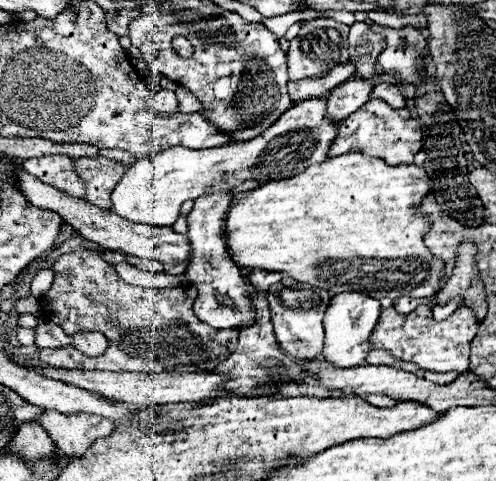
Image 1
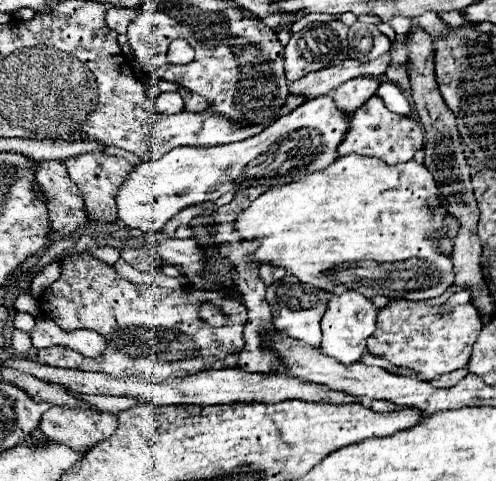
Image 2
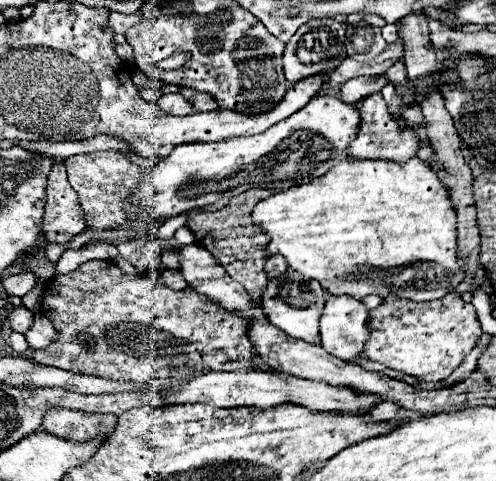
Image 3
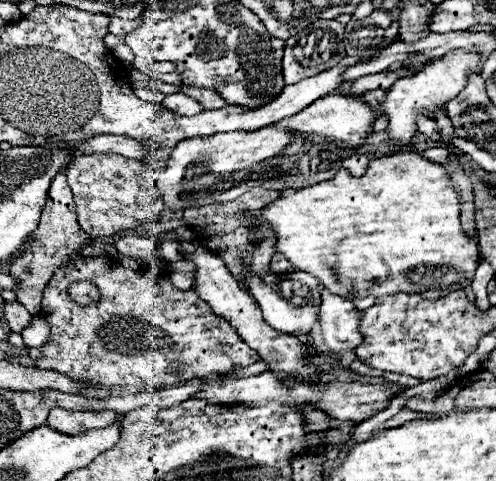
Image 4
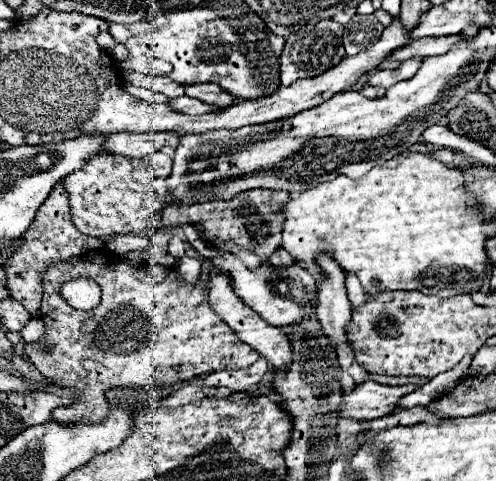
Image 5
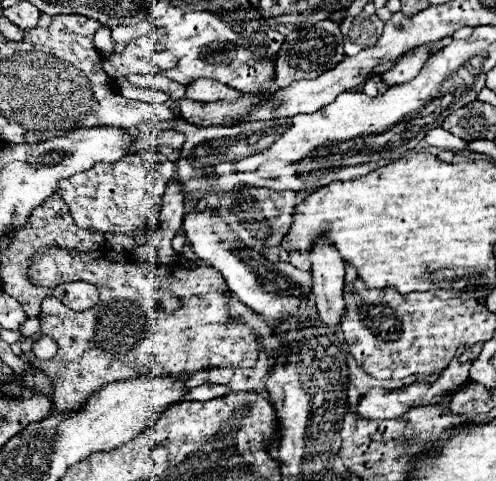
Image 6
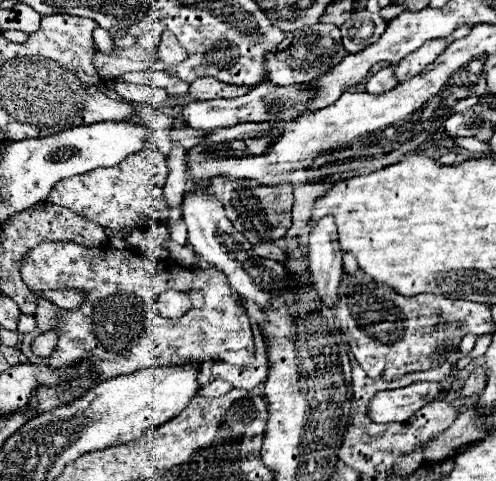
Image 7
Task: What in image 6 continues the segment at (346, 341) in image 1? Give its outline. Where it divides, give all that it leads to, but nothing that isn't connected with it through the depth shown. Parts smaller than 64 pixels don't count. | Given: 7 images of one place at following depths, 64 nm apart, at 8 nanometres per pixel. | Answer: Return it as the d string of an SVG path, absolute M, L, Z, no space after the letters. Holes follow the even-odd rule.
M318 240L310 252L312 292L320 320L336 330L344 318L344 260L328 240Z

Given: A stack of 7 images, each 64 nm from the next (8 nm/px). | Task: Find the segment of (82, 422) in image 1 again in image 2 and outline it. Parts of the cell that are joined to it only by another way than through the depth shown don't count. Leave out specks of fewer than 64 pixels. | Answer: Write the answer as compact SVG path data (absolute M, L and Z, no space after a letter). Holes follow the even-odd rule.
M50 408L40 420L40 430L50 442L64 444L76 452L86 452L116 430L116 416L90 410Z

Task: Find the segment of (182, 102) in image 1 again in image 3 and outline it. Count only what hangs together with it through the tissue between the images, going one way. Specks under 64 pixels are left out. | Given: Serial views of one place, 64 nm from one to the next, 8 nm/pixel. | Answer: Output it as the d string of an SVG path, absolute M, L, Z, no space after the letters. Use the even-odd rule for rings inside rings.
M192 92L190 94L190 104L192 104L192 110L194 112L206 112L206 110L216 110L216 102L210 94L200 94L200 92Z

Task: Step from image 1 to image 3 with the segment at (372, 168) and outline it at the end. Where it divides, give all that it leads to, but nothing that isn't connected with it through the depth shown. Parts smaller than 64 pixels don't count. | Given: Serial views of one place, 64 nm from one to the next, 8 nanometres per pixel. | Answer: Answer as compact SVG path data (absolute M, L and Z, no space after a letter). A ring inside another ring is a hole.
M418 158L402 164L386 160L344 160L308 184L292 186L260 200L250 218L262 220L262 230L270 236L264 248L268 256L284 256L294 272L308 280L318 280L330 294L350 294L360 300L368 294L436 300L448 294L448 276L458 272L454 206L446 186Z

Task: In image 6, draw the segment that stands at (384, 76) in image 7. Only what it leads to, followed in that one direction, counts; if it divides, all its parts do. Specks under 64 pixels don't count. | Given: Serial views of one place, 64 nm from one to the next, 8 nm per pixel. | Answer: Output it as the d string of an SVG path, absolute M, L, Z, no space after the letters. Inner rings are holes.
M370 76L370 78L366 80L366 84L364 84L364 90L362 90L362 92L364 92L364 94L368 94L368 96L384 94L384 92L386 92L386 84L382 84L380 76Z

